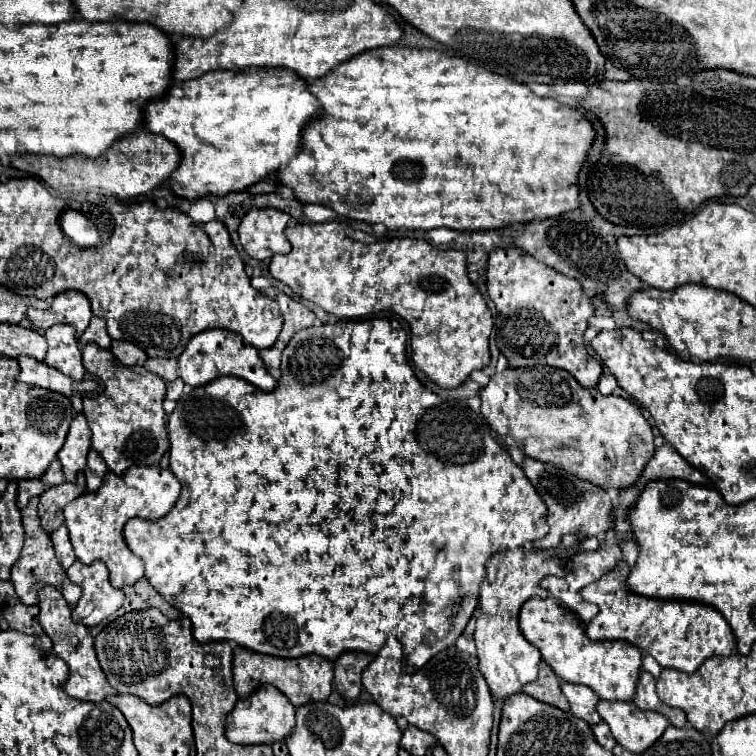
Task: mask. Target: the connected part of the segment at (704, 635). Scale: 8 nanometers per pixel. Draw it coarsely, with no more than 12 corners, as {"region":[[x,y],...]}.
{"region":[[627,577],[581,589],[589,639],[627,641],[697,671],[735,635],[699,601],[643,597]]}

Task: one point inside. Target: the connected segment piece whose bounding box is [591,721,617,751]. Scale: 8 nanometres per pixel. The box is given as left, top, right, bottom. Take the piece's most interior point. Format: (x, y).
(601, 731)

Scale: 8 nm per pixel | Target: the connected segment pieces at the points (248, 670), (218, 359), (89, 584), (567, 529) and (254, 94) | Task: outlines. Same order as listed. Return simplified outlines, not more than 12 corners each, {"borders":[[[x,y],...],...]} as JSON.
{"borders":[[[233,649],[233,685],[275,685],[295,707],[327,701],[333,661]],[[227,329],[195,335],[179,377],[201,387],[223,375],[273,391],[259,351]],[[75,561],[67,577],[83,589],[75,623],[95,627],[123,605],[105,563]],[[523,459],[521,469],[547,505],[549,533],[607,531],[613,499],[605,489]],[[217,69],[147,103],[175,195],[245,191],[301,151],[291,69]]]}

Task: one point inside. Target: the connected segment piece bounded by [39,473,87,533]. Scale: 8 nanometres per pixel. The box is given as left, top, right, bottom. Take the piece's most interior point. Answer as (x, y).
(51, 504)

